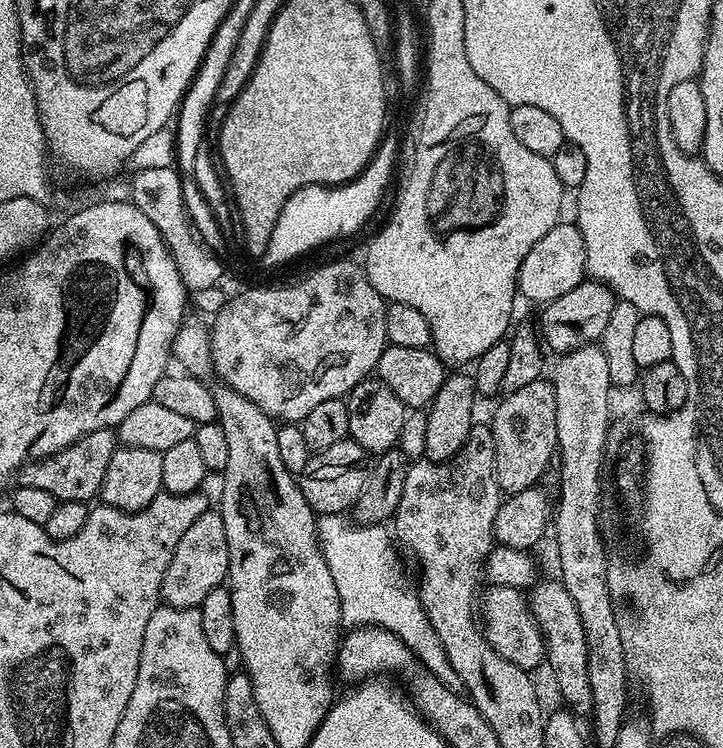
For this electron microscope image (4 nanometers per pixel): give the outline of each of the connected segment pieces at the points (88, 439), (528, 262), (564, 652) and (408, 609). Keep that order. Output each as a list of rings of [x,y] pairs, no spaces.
[[[113,429],[94,430],[89,436],[83,436],[78,442],[66,446],[61,452],[55,452],[48,459],[24,465],[18,473],[19,483],[46,490],[46,494],[50,494],[58,502],[95,501],[100,494],[102,478],[106,478],[110,458],[114,458],[117,447],[118,436]]]
[[[561,222],[555,224],[544,237],[538,238],[538,242],[534,242],[534,246],[530,249],[530,254],[522,258],[516,286],[523,299],[525,296],[538,306],[545,306],[584,282],[587,268],[586,248],[579,228],[575,223]]]
[[[559,579],[543,580],[532,585],[528,604],[544,635],[546,664],[552,667],[560,696],[569,704],[565,705],[577,717],[587,717],[592,711],[592,696],[590,678],[587,676],[586,630],[582,626],[582,617],[578,614],[578,606],[574,606],[574,598],[570,598],[570,590],[566,590]]]
[[[344,514],[335,516],[321,515],[316,521],[316,535],[320,542],[320,548],[324,551],[326,566],[330,566],[330,578],[334,578],[334,586],[338,586],[338,602],[340,603],[340,622],[345,629],[376,625],[392,631],[406,642],[406,646],[415,654],[417,661],[428,671],[439,676],[445,682],[457,679],[454,670],[446,654],[440,639],[436,637],[434,626],[426,618],[426,610],[420,604],[415,591],[407,592],[400,585],[400,564],[396,561],[396,548],[394,536],[387,532],[384,524],[369,524],[367,522],[355,522],[351,524],[349,517]]]

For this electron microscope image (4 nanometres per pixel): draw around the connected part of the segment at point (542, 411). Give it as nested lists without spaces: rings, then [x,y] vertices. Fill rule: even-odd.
[[[541,378],[514,390],[503,397],[490,419],[494,434],[494,470],[501,493],[511,494],[541,483],[548,463],[553,463],[558,449],[558,426],[556,425],[556,399],[551,383]]]

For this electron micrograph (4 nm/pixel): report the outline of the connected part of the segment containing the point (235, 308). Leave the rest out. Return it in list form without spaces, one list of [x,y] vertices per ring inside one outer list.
[[[336,260],[333,264],[324,264],[313,276],[300,280],[297,284],[288,284],[285,288],[266,288],[267,286],[248,286],[237,296],[233,295],[225,304],[223,310],[218,313],[210,324],[210,355],[215,375],[223,383],[230,385],[242,398],[250,398],[264,411],[280,422],[302,422],[314,406],[327,400],[347,397],[354,386],[358,386],[364,380],[369,379],[377,371],[377,364],[384,349],[389,346],[386,334],[386,301],[383,296],[370,286],[370,278],[364,273],[359,263],[351,264],[348,260]]]

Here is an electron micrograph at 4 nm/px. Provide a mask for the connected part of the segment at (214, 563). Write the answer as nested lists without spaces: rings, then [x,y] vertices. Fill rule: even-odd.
[[[209,510],[190,525],[186,534],[182,534],[182,539],[174,550],[174,558],[170,558],[170,566],[166,566],[160,599],[170,608],[199,608],[202,598],[206,598],[210,590],[221,587],[227,575],[226,526],[219,511]]]

